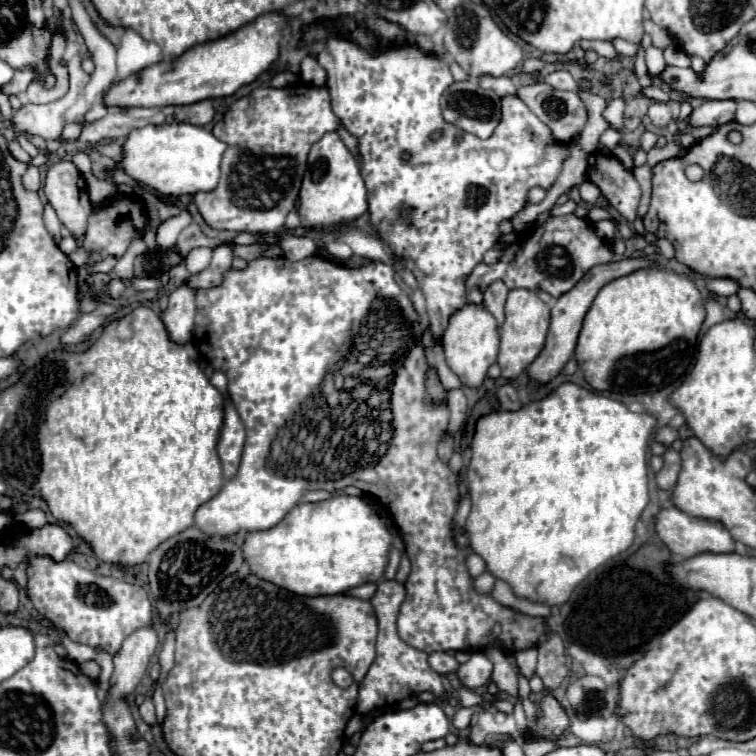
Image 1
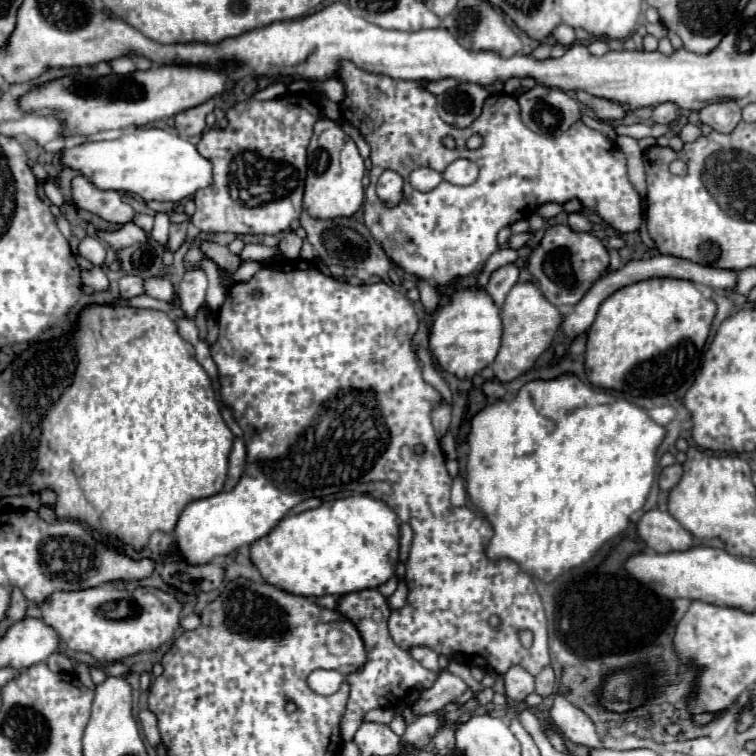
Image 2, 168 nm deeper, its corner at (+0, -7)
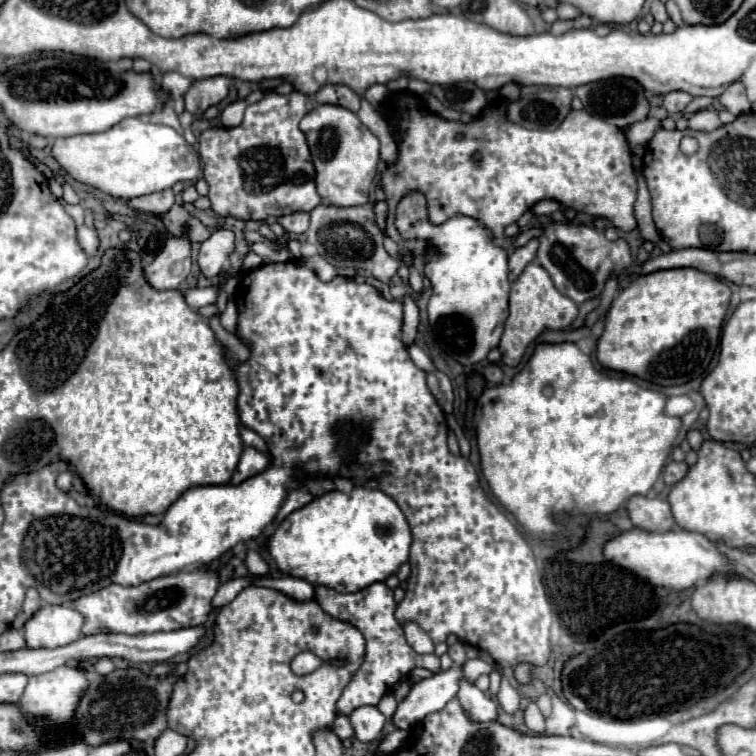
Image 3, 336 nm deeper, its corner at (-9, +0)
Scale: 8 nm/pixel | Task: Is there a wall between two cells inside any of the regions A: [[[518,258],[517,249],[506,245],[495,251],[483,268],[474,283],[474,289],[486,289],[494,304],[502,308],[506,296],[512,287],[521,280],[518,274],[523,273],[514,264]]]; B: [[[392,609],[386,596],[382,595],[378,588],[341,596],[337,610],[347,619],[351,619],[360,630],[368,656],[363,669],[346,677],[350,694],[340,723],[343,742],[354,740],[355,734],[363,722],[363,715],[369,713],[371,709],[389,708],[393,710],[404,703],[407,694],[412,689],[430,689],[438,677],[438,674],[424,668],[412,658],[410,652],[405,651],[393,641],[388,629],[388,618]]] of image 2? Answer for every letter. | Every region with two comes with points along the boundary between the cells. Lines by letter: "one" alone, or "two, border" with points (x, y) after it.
A: two, border (513, 263), (510, 262), (500, 266), (488, 278), (485, 287)
B: one

